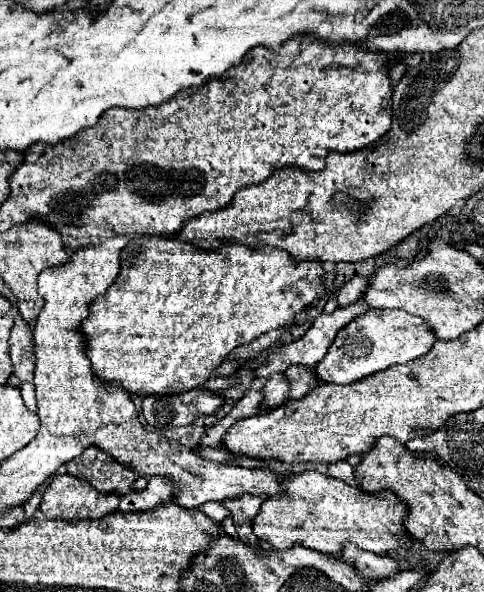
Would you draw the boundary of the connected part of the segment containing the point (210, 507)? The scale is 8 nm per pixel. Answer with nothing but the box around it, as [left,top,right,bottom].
[199,502,230,523]

